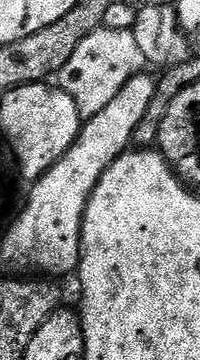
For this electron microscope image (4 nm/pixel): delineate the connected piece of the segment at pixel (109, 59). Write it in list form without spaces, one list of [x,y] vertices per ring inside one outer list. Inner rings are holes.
[[[102,27],[87,35],[87,39],[83,39],[79,47],[75,47],[75,55],[67,59],[67,67],[60,71],[59,88],[71,95],[71,99],[75,99],[75,107],[82,118],[94,117],[146,65],[145,56],[143,51],[139,51],[139,43],[135,43],[132,29],[111,30]]]

